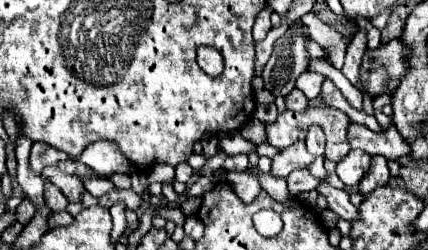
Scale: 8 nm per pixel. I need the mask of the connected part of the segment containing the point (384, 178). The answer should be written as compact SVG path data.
M373 156L371 158L371 168L365 174L365 178L361 180L359 190L363 194L367 194L367 192L371 192L377 186L385 186L387 182L389 182L389 166L387 166L387 160L383 156Z

